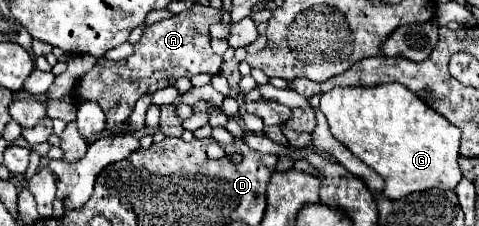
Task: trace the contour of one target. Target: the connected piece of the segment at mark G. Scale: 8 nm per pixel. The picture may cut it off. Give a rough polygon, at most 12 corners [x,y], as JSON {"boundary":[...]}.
{"boundary":[[400,83],[320,95],[388,199],[456,189],[460,129]]}

